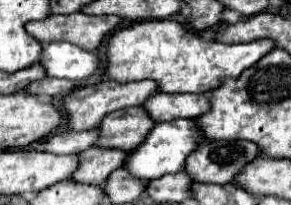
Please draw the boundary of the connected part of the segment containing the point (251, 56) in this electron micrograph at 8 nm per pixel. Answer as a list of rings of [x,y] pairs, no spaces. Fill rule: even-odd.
[[[147,20],[127,28],[119,28],[109,36],[105,52],[105,76],[115,82],[153,80],[161,92],[209,92],[223,78],[237,78],[257,60],[273,50],[271,40],[255,40],[249,44],[221,44],[185,30],[175,20]]]

